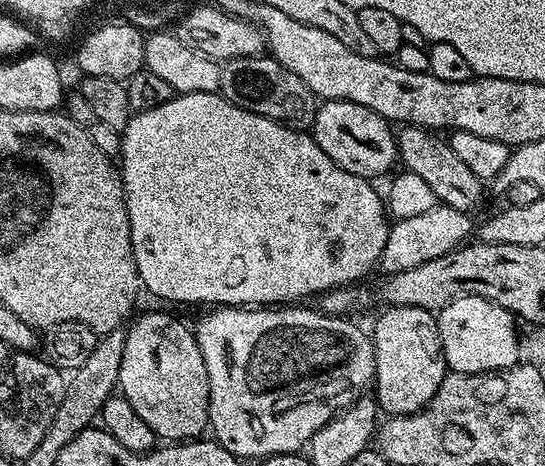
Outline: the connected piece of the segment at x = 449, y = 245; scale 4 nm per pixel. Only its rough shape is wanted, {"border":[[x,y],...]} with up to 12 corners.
{"border":[[442,202],[394,219],[386,275],[452,253],[476,227]]}

